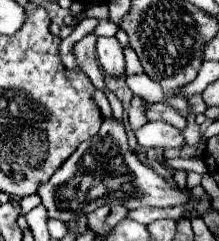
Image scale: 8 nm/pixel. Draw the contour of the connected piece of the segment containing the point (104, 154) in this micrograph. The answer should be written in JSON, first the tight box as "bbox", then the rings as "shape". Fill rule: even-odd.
{"bbox":[38,119,188,223],"shape":[[[104,119],[98,137],[80,143],[70,159],[50,177],[50,181],[40,185],[38,197],[48,209],[48,215],[64,223],[76,221],[106,203],[124,205],[126,209],[138,209],[172,207],[188,201],[188,195],[172,189],[158,173],[140,163],[138,155],[132,153],[128,147],[124,125],[120,121],[108,119]]]}

